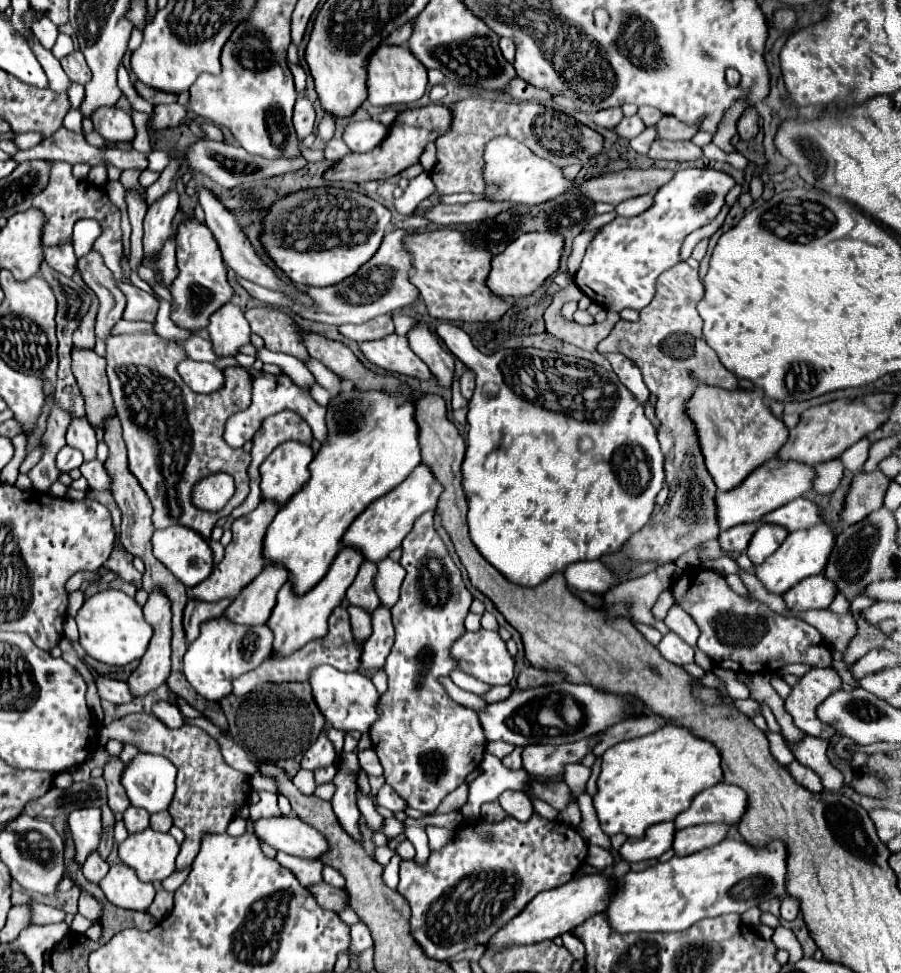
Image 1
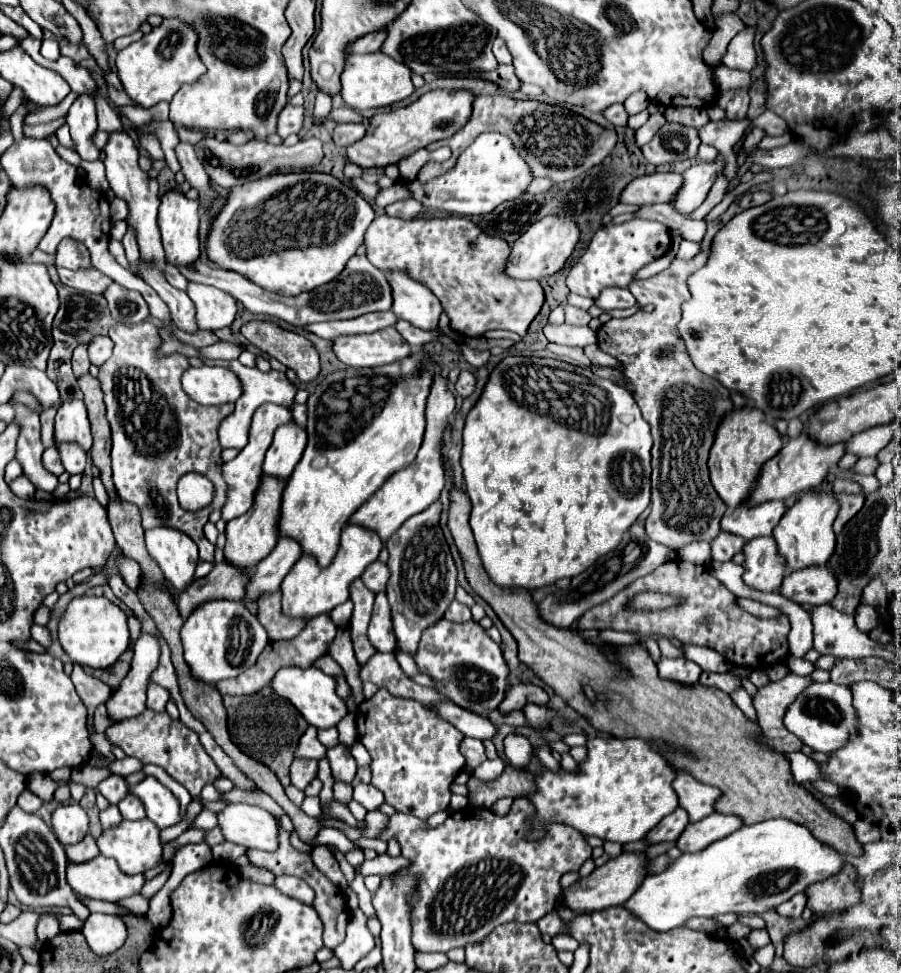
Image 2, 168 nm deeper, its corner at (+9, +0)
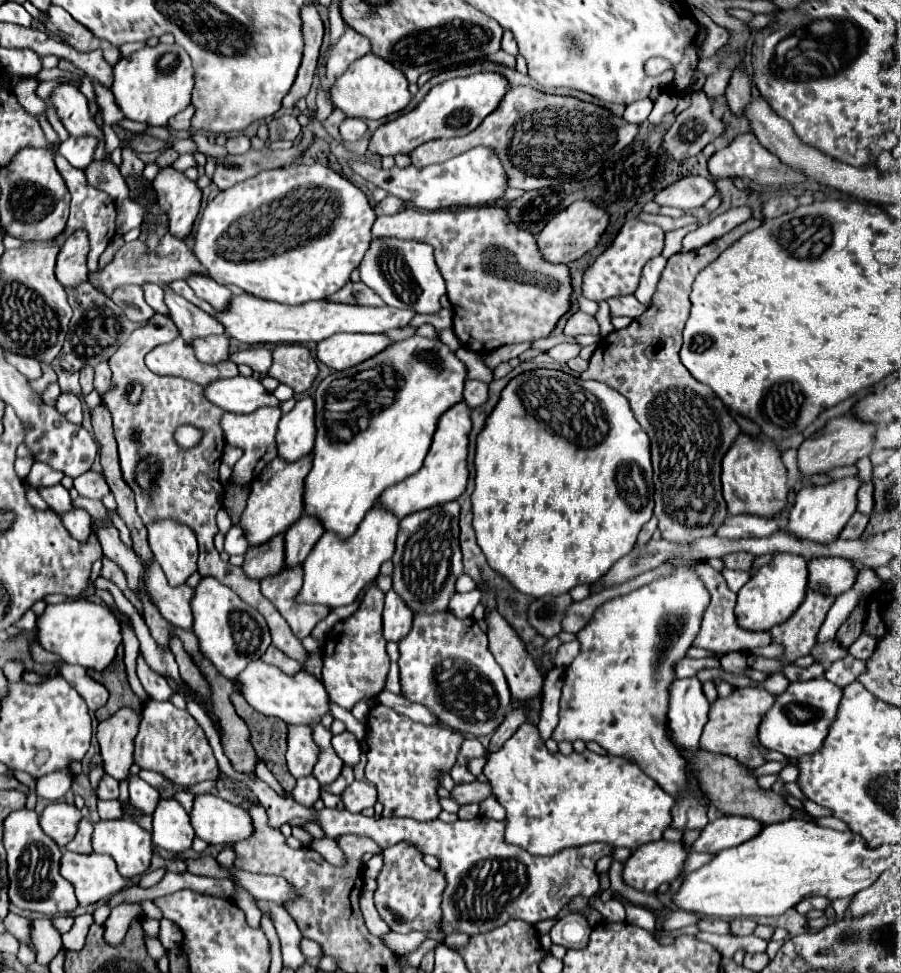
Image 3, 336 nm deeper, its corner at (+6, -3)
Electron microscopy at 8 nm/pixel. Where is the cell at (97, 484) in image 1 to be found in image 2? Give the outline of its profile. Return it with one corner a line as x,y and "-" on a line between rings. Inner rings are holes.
56,443
56,449
60,453
60,461
62,461
64,469
70,475
76,475
76,473
84,471
88,453
78,443

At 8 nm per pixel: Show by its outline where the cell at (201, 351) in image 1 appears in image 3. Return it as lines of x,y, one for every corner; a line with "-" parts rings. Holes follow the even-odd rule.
249,346
247,350
241,352
231,352
231,360
235,364
247,364
255,372
265,374
271,366
271,346

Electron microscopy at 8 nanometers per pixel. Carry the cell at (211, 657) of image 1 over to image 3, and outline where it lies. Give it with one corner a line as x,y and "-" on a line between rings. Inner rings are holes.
209,576
201,578
199,586
195,588
191,606
193,606
193,634
199,638
199,652
209,662
213,662
223,676
231,680
235,680
249,662
259,660
267,650
267,646
271,644
265,618
215,578

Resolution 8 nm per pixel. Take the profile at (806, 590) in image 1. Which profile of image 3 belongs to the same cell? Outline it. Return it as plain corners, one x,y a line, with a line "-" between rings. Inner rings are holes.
819,556
807,562
809,570
809,590
819,590
819,594
841,596
845,594
857,578
857,570
853,568
851,560
833,558
833,556

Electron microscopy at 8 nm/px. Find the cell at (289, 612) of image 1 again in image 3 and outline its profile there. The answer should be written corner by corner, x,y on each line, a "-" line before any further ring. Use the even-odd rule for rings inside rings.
375,504
349,540
341,542
335,534
325,532
311,550
311,554
307,556
307,560
303,562
303,586
295,596
295,602
325,604
329,608
353,604
357,594
377,578
381,564
385,560
391,560
395,550
397,528
399,520
391,512

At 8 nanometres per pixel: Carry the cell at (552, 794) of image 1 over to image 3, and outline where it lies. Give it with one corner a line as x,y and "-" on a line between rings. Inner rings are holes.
469,782
469,784
457,784
451,792
451,798
459,804
479,804
485,798
493,796
491,784
489,782

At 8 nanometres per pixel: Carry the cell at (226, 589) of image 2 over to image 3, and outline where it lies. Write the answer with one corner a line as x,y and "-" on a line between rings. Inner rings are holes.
275,536
263,546
249,548
243,562
243,572
249,578
263,580
267,576
275,576
283,570
283,536

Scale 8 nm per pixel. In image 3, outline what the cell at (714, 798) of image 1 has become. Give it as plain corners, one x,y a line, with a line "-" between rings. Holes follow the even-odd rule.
673,560
677,564
675,574
641,586
625,596
609,600
599,606
591,622
577,634
581,642
581,654
571,662
565,672
565,684
561,694
561,718
555,726
551,738
559,742
575,740
595,740
609,754
625,756
635,760
641,770
653,778
667,794
679,800
683,794
693,792
699,796
699,786
691,776
687,762
677,752
677,748
667,740
667,688
673,680
671,666
685,656
695,634
699,632
701,614
709,604
709,594
703,582
693,570
689,570
689,560

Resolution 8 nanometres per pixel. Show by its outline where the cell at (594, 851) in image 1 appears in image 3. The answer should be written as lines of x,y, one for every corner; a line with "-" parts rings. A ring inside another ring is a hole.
592,895
588,902
602,914
605,922
618,922
626,919
624,906
615,899
603,902
600,897

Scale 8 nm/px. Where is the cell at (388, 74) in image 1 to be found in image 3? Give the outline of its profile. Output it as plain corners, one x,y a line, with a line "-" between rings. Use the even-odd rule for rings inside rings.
365,54
359,60
351,62
351,66
343,72
343,76
337,80
337,84
331,88
331,102
345,112
345,116
355,116
355,118
369,118
369,120
379,120
389,114
401,112
409,100
411,94
407,90
407,78
403,78
403,72
391,62
375,56
375,54

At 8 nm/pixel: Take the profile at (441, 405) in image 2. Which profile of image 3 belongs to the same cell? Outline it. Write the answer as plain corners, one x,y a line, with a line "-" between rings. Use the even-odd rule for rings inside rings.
457,402
439,418
439,426
435,430
435,438
431,444
431,450
427,452
427,458
419,472
415,472
411,478
405,478
403,482
387,488
379,504
383,508
389,508
399,520
403,520
409,514
415,514
425,508
433,508
437,504
445,504
449,500
457,500
469,478
467,470
467,446
469,446
469,432
471,432
471,418
469,418
469,406
465,402

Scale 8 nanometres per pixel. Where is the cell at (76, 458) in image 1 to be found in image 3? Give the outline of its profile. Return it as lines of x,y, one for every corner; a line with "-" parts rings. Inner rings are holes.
37,460
37,462
33,464
33,468
31,468
27,480
29,480
31,486
39,488
39,486
59,484
63,476
65,476
65,474
59,474
59,470
51,470
51,466
47,466
45,462
39,462
39,460

